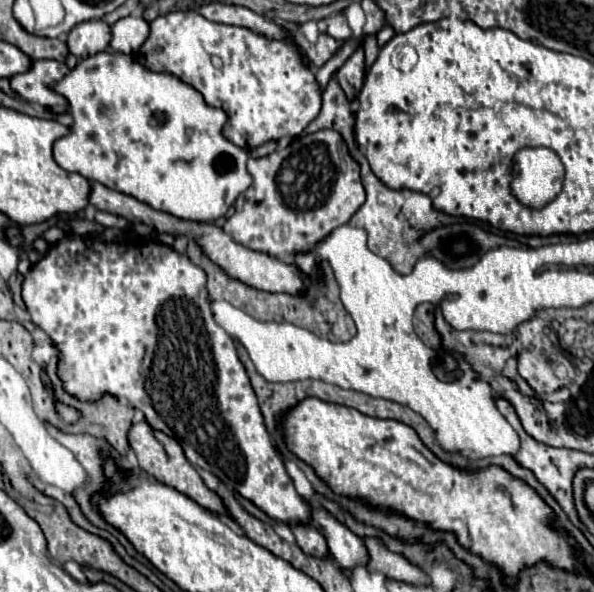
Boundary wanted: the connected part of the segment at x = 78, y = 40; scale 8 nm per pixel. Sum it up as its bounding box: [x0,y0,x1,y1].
[67,20,109,58]

